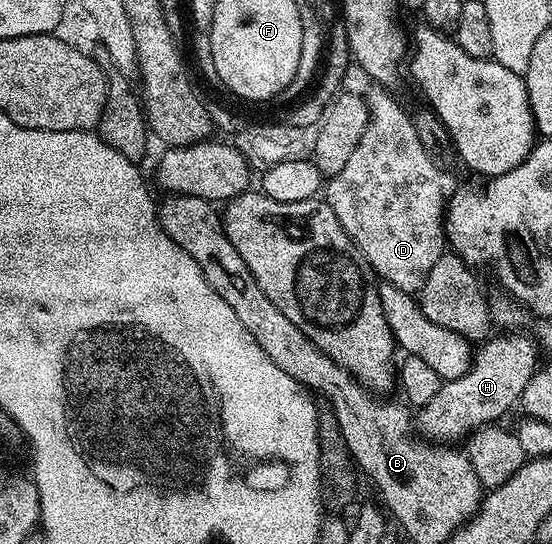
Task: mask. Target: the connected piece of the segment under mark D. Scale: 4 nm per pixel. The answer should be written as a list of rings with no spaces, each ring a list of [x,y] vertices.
[[[387,88],[371,89],[375,90],[366,91],[365,94],[367,107],[369,108],[369,120],[367,121],[365,132],[361,136],[357,148],[353,148],[353,156],[349,156],[349,161],[345,163],[345,168],[341,168],[341,172],[330,175],[329,181],[325,186],[325,200],[333,208],[337,220],[341,224],[341,228],[345,228],[345,232],[351,237],[353,244],[363,254],[364,260],[369,263],[376,275],[382,281],[401,288],[401,292],[418,295],[420,288],[425,284],[425,276],[429,276],[429,268],[433,268],[433,264],[437,264],[437,260],[441,260],[441,256],[448,249],[447,232],[445,229],[445,190],[443,194],[443,174],[439,171],[438,164],[431,159],[430,152],[423,147],[423,142],[419,139],[419,130],[415,127],[414,120],[407,115],[406,108],[391,95],[394,93]]]

